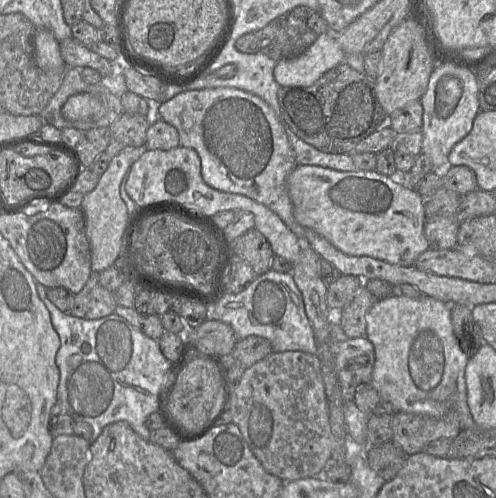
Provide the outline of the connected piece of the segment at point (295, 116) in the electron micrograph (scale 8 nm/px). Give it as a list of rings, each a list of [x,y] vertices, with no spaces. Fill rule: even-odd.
[[[343,62],[324,73],[309,87],[279,87],[283,120],[303,142],[328,154],[352,154],[356,145],[384,128],[388,115],[380,105],[375,79]]]

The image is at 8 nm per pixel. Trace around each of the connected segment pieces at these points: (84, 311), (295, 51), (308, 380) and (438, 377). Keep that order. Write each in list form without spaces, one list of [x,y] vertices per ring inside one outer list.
[[[92,271],[82,290],[74,295],[74,303],[69,314],[94,320],[114,313],[117,307],[115,292],[101,285],[99,273]]]
[[[287,12],[264,28],[247,33],[236,41],[236,49],[243,53],[262,53],[276,62],[295,58],[305,52],[317,39],[306,23]]]
[[[272,352],[256,362],[231,391],[229,413],[263,468],[283,482],[321,476],[332,462],[329,407],[317,355]]]
[[[391,295],[375,300],[366,312],[365,319],[365,336],[375,352],[371,386],[377,390],[381,401],[390,402],[398,412],[434,418],[454,411],[462,430],[477,429],[467,403],[465,368],[470,356],[462,351],[459,340],[454,335],[450,305],[427,295],[418,298]]]

